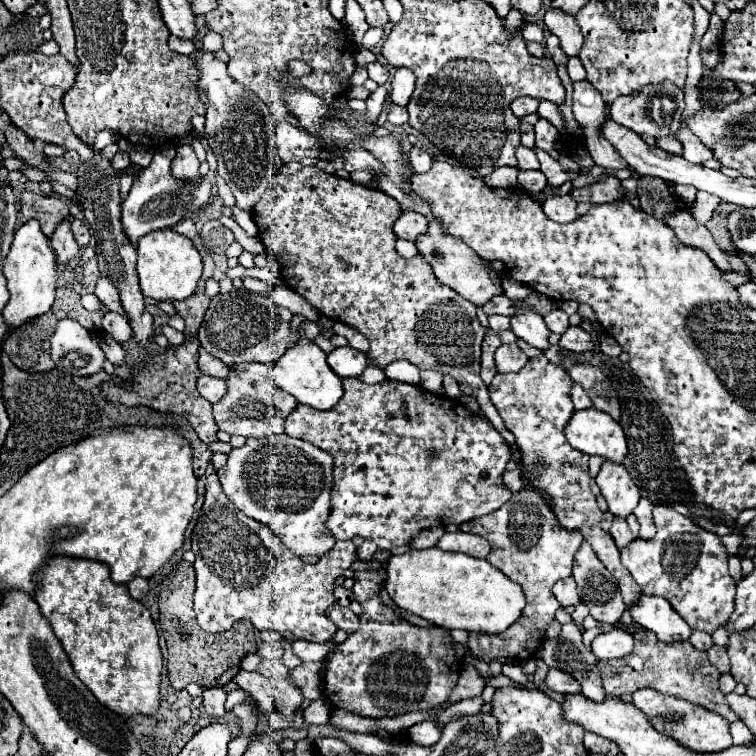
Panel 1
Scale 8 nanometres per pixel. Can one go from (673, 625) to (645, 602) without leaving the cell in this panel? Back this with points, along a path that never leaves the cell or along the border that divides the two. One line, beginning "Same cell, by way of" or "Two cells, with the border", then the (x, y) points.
Same cell, by way of (658, 622)

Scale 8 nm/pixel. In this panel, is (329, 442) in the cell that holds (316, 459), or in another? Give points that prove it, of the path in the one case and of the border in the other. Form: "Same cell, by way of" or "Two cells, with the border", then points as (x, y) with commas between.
Two cells, with the border (284, 433), (288, 434), (289, 437), (311, 442), (333, 458), (330, 509), (325, 525), (328, 532), (334, 537)

